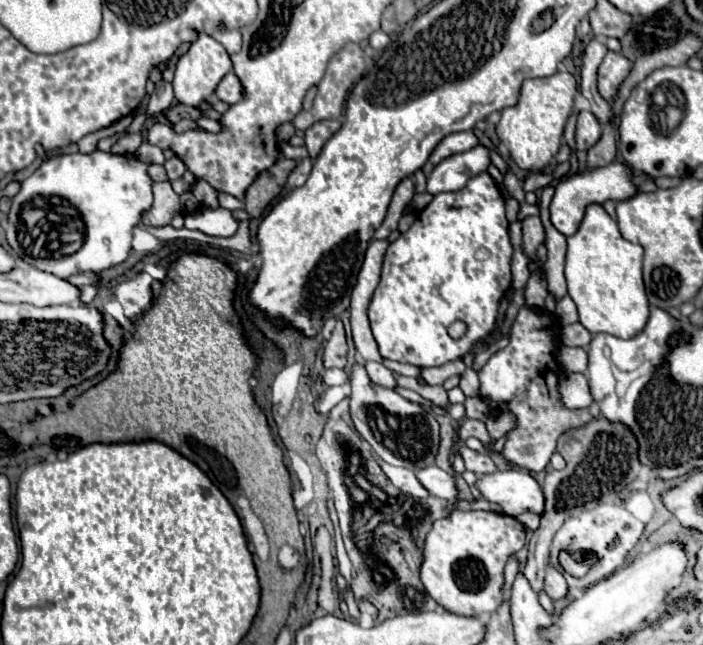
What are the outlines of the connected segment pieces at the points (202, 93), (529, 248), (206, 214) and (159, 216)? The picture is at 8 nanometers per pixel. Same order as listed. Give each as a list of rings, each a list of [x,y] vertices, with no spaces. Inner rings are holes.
[[[202,33],[192,43],[188,53],[180,57],[180,61],[176,65],[176,73],[174,73],[174,81],[172,81],[174,97],[184,105],[200,105],[210,95],[214,95],[218,83],[224,79],[224,75],[228,71],[232,71],[232,61],[230,61],[230,55],[226,53],[226,49],[218,41],[214,41],[212,37]]]
[[[526,217],[522,221],[522,231],[524,231],[524,253],[532,257],[538,245],[544,243],[544,229],[540,223],[540,217]]]
[[[198,207],[196,213],[186,213],[184,227],[198,229],[212,237],[232,237],[238,231],[238,223],[234,221],[232,213],[222,207],[218,207],[218,209]]]
[[[154,183],[154,205],[142,217],[142,225],[166,227],[178,213],[180,213],[180,197],[172,191],[170,183]]]

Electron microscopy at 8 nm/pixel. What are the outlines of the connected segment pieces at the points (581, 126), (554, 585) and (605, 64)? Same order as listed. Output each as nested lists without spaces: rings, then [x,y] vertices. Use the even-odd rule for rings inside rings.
[[[580,111],[576,125],[576,147],[578,151],[588,151],[602,137],[602,125],[590,111]]]
[[[548,565],[548,571],[546,571],[546,587],[544,587],[544,591],[548,593],[548,597],[552,601],[564,599],[568,595],[568,583],[566,583],[564,575],[558,573],[552,565]]]
[[[608,51],[598,67],[598,93],[608,103],[614,103],[618,97],[618,89],[630,71],[632,71],[632,63],[624,55]]]

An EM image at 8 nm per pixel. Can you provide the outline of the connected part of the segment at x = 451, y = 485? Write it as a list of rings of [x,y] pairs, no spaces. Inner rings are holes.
[[[432,465],[432,467],[426,467],[426,469],[420,469],[416,471],[416,477],[420,479],[420,483],[436,497],[442,497],[446,501],[454,501],[458,497],[458,485],[456,485],[456,479],[442,471],[440,467]]]

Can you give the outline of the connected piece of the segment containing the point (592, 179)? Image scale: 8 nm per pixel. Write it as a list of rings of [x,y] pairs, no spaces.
[[[614,161],[606,167],[600,167],[600,169],[592,169],[592,171],[586,171],[586,173],[578,173],[566,181],[560,181],[556,185],[556,193],[554,193],[554,199],[550,203],[550,219],[552,219],[552,225],[564,233],[566,237],[574,235],[584,219],[584,213],[586,213],[586,207],[596,203],[596,205],[602,205],[604,201],[626,201],[630,197],[634,197],[638,193],[638,185],[634,183],[634,173],[632,169],[626,165],[626,163],[620,163],[620,161]]]

